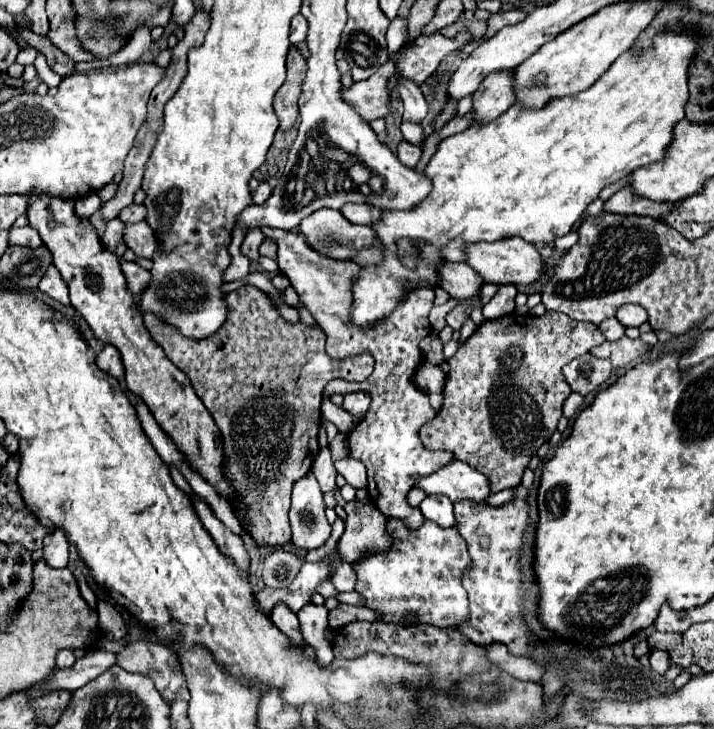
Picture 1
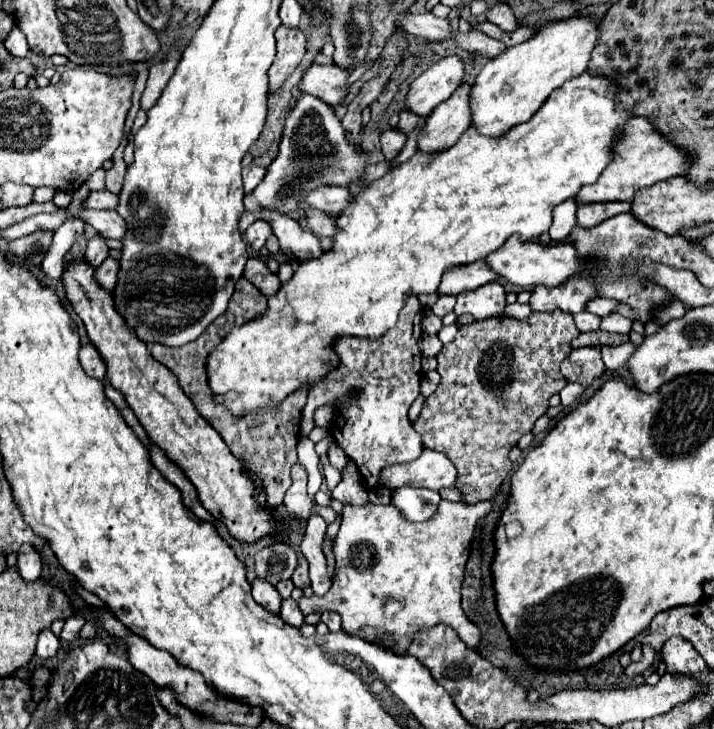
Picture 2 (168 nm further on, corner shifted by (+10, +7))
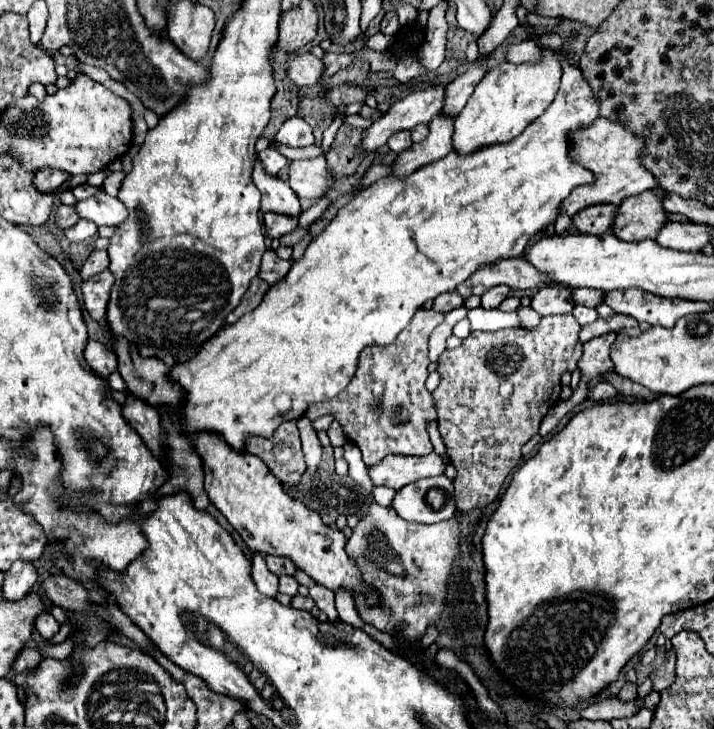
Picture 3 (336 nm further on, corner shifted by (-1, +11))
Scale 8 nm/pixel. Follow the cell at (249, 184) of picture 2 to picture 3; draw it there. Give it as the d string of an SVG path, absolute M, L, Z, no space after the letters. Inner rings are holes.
M273 146L265 148L263 152L259 152L259 154L257 154L257 158L259 158L259 162L261 162L263 170L265 170L265 172L269 172L271 176L277 176L277 174L279 174L279 170L287 164L287 158L283 158L283 156L273 148Z

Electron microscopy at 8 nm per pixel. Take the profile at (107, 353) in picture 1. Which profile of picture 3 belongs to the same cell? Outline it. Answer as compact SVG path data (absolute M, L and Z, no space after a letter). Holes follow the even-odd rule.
M93 340L87 342L85 360L101 378L107 378L111 372L117 370L117 356L113 354L113 350L103 346L101 342L93 342Z

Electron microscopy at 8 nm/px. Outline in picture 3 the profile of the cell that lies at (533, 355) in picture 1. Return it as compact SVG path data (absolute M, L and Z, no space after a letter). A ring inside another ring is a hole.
M559 314L559 316L543 316L539 326L535 330L527 330L527 328L505 328L505 330L497 330L497 332L471 332L463 344L455 350L445 350L441 356L439 356L439 374L441 374L441 384L437 386L437 390L431 394L433 400L435 400L435 408L437 408L437 422L439 422L439 432L441 432L441 438L445 442L445 448L447 448L447 454L451 458L451 464L455 466L457 470L457 476L453 480L453 486L455 486L455 502L457 502L457 510L461 512L469 512L473 508L479 508L479 506L487 506L491 504L499 492L501 492L501 486L505 482L505 478L515 470L515 466L519 464L521 460L521 446L533 438L537 432L539 432L539 424L541 420L545 418L547 410L551 406L557 404L559 400L559 394L561 394L561 376L565 372L575 372L577 370L577 362L581 358L581 340L579 340L579 332L581 332L581 326L579 322L571 316L571 314Z

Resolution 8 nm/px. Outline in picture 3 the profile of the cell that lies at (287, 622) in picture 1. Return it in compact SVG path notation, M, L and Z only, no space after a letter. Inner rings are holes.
M261 554L253 556L253 568L251 568L251 578L257 586L257 590L269 598L275 598L279 594L279 578L267 570L265 560Z

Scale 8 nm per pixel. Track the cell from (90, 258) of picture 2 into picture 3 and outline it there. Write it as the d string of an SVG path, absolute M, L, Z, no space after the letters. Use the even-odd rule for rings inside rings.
M93 250L91 256L87 258L87 262L81 268L81 278L87 280L99 272L103 272L109 266L109 256L105 250Z

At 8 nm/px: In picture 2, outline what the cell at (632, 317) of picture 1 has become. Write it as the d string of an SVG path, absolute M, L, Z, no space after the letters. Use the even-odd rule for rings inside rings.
M592 298L588 304L586 304L586 310L596 314L596 316L608 316L614 312L618 302L614 300L608 300L608 298Z

